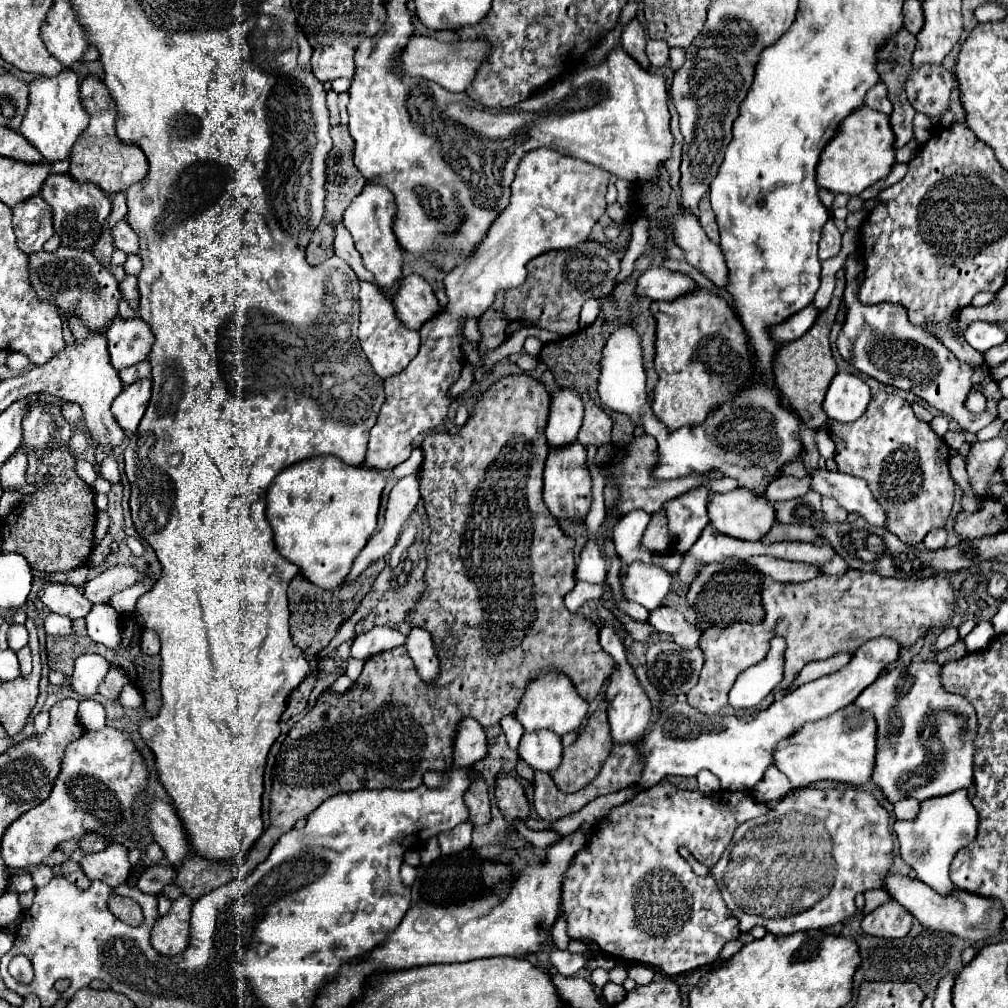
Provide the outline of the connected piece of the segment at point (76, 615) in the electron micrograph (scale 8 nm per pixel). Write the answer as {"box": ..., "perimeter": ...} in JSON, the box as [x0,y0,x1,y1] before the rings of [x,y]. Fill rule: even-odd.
{"box":[38,581,92,621],"perimeter":[[[46,581],[42,589],[38,591],[38,599],[58,615],[66,615],[72,621],[84,619],[88,611],[92,609],[92,603],[72,585],[62,585],[62,583],[50,583]]]}

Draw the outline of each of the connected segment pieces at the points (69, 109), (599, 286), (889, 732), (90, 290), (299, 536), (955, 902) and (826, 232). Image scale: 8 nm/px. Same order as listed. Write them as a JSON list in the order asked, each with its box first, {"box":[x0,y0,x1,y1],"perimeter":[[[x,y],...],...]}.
[{"box":[20,69,90,163],"perimeter":[[[62,69],[54,77],[38,77],[30,81],[30,103],[20,125],[20,133],[42,153],[44,159],[56,163],[70,155],[72,143],[88,127],[90,113],[82,107],[78,91],[78,75],[72,69]]]},{"box":[478,241,620,359],"perimeter":[[[586,241],[568,251],[542,253],[528,261],[526,269],[526,283],[512,291],[504,291],[494,307],[490,307],[490,311],[478,319],[478,329],[482,333],[478,343],[480,359],[484,353],[500,347],[512,333],[526,325],[536,325],[558,335],[574,333],[578,329],[580,309],[584,301],[612,291],[620,273],[620,257],[616,251],[604,247],[598,241]]]},{"box":[854,661,976,803],"perimeter":[[[918,661],[906,667],[894,667],[882,673],[854,701],[858,707],[874,713],[878,723],[878,755],[872,781],[884,791],[890,803],[904,797],[918,801],[968,789],[972,785],[972,769],[966,769],[966,725],[976,723],[974,707],[956,693],[948,693],[940,683],[940,665],[936,661]]]},{"box":[30,247,120,331],"perimeter":[[[60,247],[54,253],[48,251],[32,253],[30,275],[32,285],[36,287],[36,293],[40,293],[42,299],[56,303],[64,317],[76,313],[92,331],[104,331],[106,325],[118,315],[118,301],[120,301],[118,281],[96,257],[92,257],[90,251]]]},{"box":[266,455,386,591],"perimeter":[[[326,455],[310,457],[284,469],[274,479],[266,495],[266,501],[268,501],[266,517],[272,525],[278,553],[286,561],[298,565],[302,575],[310,583],[326,591],[336,589],[342,583],[342,579],[348,575],[356,555],[364,549],[364,545],[376,531],[376,517],[378,517],[384,483],[386,483],[386,477],[378,471],[372,471],[362,465],[346,465],[344,461],[336,457],[326,457]]]},{"box":[884,875,1004,941],"perimeter":[[[892,875],[888,879],[884,879],[884,887],[888,889],[888,893],[892,895],[894,901],[898,901],[902,907],[906,907],[918,921],[920,925],[934,929],[934,931],[946,931],[952,933],[960,939],[968,939],[968,941],[982,941],[982,939],[990,939],[994,935],[998,935],[1004,927],[1004,907],[1000,903],[1000,899],[994,897],[982,897],[982,895],[974,895],[970,891],[964,889],[952,889],[948,895],[940,895],[938,891],[934,891],[932,887],[928,887],[924,881],[920,879],[912,879],[912,877],[902,877],[902,875]]]},{"box":[818,219,842,261],"perimeter":[[[828,219],[828,223],[824,225],[822,229],[822,239],[820,239],[820,251],[818,251],[818,257],[820,261],[826,261],[826,259],[832,259],[840,253],[842,249],[842,233],[836,229],[834,221]]]}]

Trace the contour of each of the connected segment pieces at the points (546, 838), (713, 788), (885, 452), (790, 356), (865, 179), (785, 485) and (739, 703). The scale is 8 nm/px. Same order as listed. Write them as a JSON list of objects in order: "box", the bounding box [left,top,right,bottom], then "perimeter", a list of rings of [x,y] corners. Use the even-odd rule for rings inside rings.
[{"box":[518,825,560,847],"perimeter":[[[518,825],[518,831],[526,841],[530,841],[536,847],[546,847],[546,845],[552,845],[554,841],[560,839],[560,833],[554,833],[554,831],[532,831],[526,825]]]},{"box":[698,771,720,795],"perimeter":[[[700,771],[698,773],[698,789],[704,795],[712,795],[720,791],[720,779],[716,775],[712,775],[710,771]]]},{"box":[830,393,954,545],"perimeter":[[[878,393],[860,419],[852,423],[830,423],[830,437],[836,443],[834,461],[838,463],[838,471],[860,477],[868,483],[876,501],[886,509],[886,531],[894,533],[900,541],[908,545],[916,545],[930,529],[946,525],[954,503],[954,481],[948,469],[950,447],[946,447],[944,439],[938,437],[928,423],[920,421],[912,413],[906,399],[892,393]]]},{"box":[772,269,846,429],"perimeter":[[[840,269],[836,273],[836,289],[834,289],[834,297],[830,301],[828,309],[818,313],[816,323],[800,339],[796,339],[792,343],[786,343],[786,345],[780,345],[776,349],[776,355],[774,355],[774,361],[772,361],[774,381],[776,381],[778,391],[796,409],[800,419],[812,429],[818,429],[820,425],[824,425],[828,421],[828,417],[822,411],[822,401],[824,401],[824,395],[828,391],[830,381],[838,373],[836,361],[832,357],[828,335],[830,335],[830,327],[832,327],[832,323],[836,319],[836,311],[838,311],[838,307],[842,303],[844,287],[846,287],[846,279],[844,279],[844,271]]]},{"box":[816,105,896,195],"perimeter":[[[866,105],[856,109],[850,119],[842,123],[840,131],[836,133],[836,139],[832,139],[832,143],[828,143],[828,147],[824,149],[824,155],[816,167],[818,187],[834,193],[860,195],[864,189],[890,175],[896,163],[894,141],[896,135],[892,131],[888,115],[874,111]]]},{"box":[764,477,808,505],"perimeter":[[[778,477],[766,489],[768,491],[764,493],[764,497],[774,505],[774,503],[780,503],[780,501],[786,501],[786,499],[794,499],[794,497],[800,497],[800,495],[808,493],[808,477],[802,477],[802,479]]]},{"box":[730,637,784,709],"perimeter":[[[774,637],[764,661],[744,670],[730,689],[730,705],[734,709],[756,707],[783,678],[784,639]]]}]

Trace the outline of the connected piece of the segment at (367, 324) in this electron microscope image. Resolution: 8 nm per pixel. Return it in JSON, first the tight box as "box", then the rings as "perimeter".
{"box":[360,281,420,379],"perimeter":[[[360,281],[360,343],[362,343],[362,351],[366,353],[368,361],[372,363],[376,375],[380,375],[382,379],[392,377],[396,373],[400,373],[410,359],[418,353],[420,347],[420,335],[414,329],[408,329],[406,325],[402,325],[396,319],[394,313],[394,305],[392,301],[374,285],[368,281]]]}

